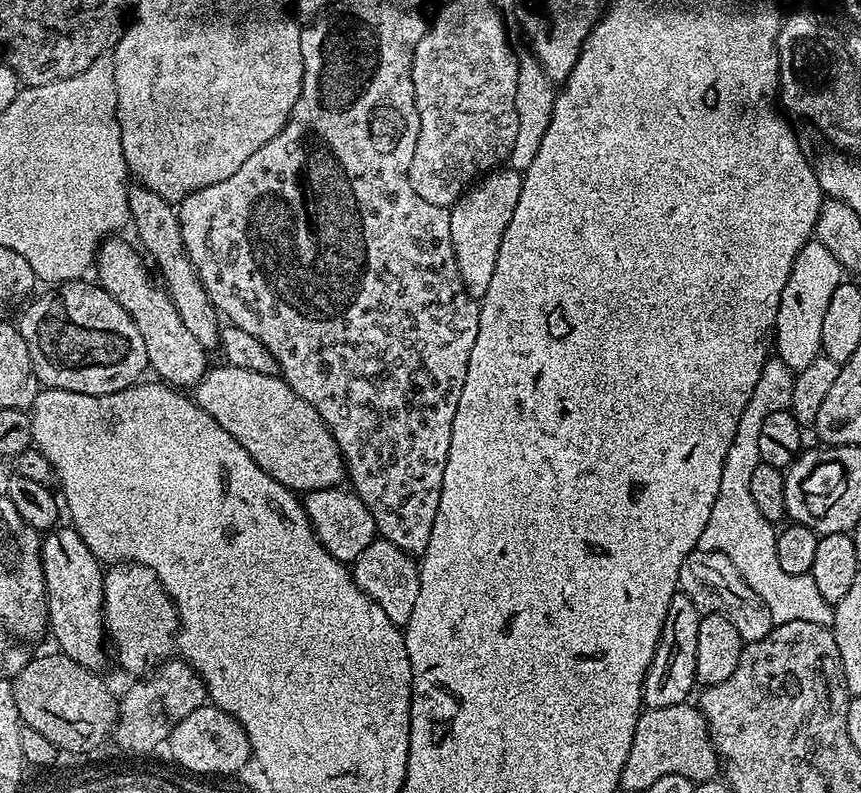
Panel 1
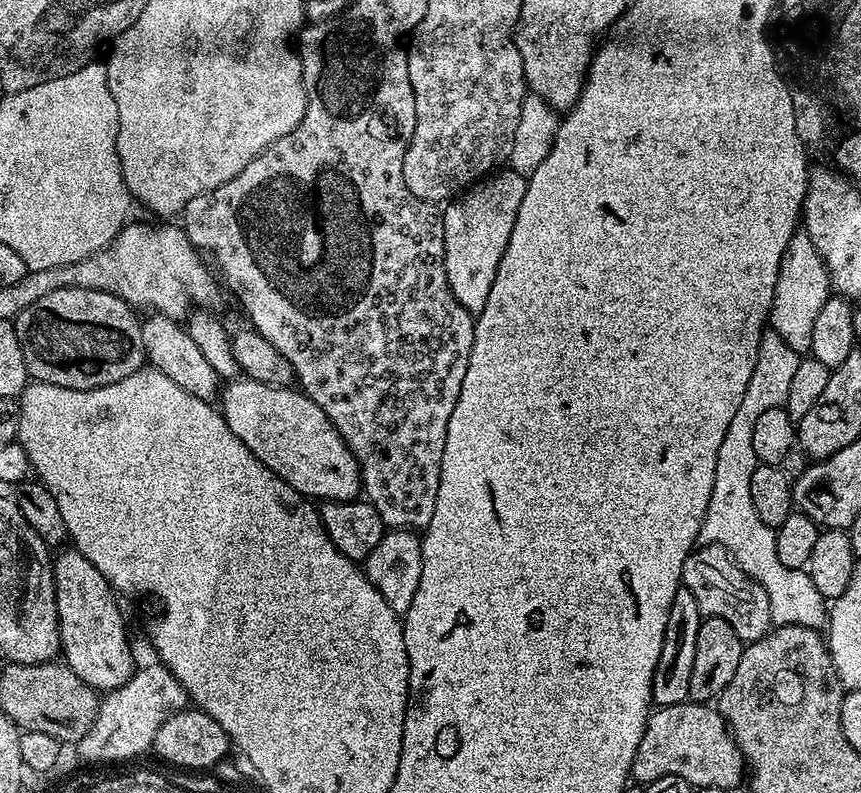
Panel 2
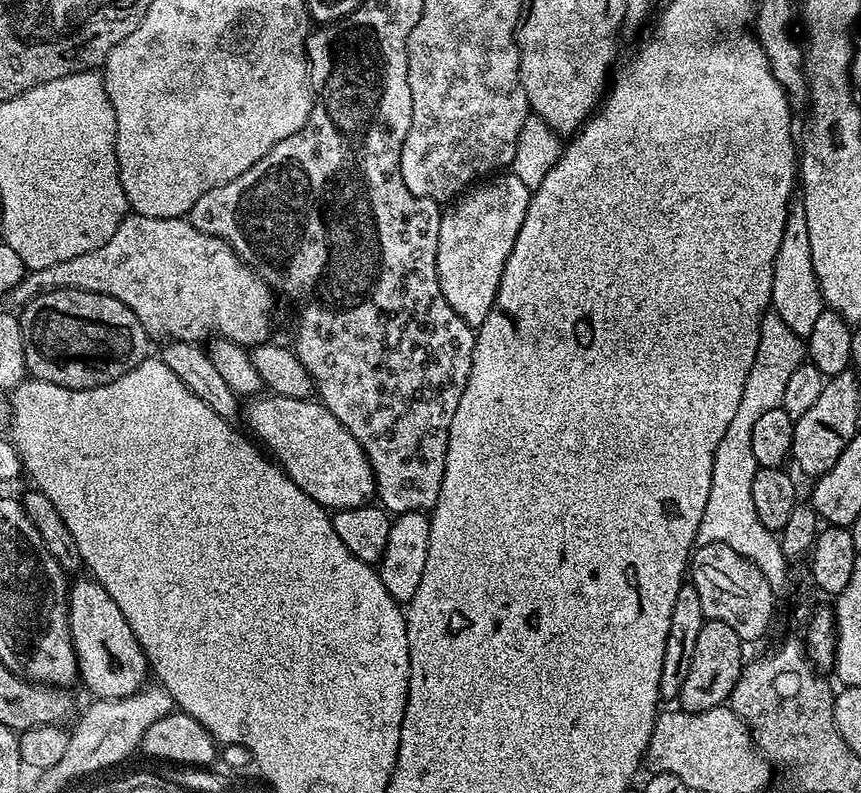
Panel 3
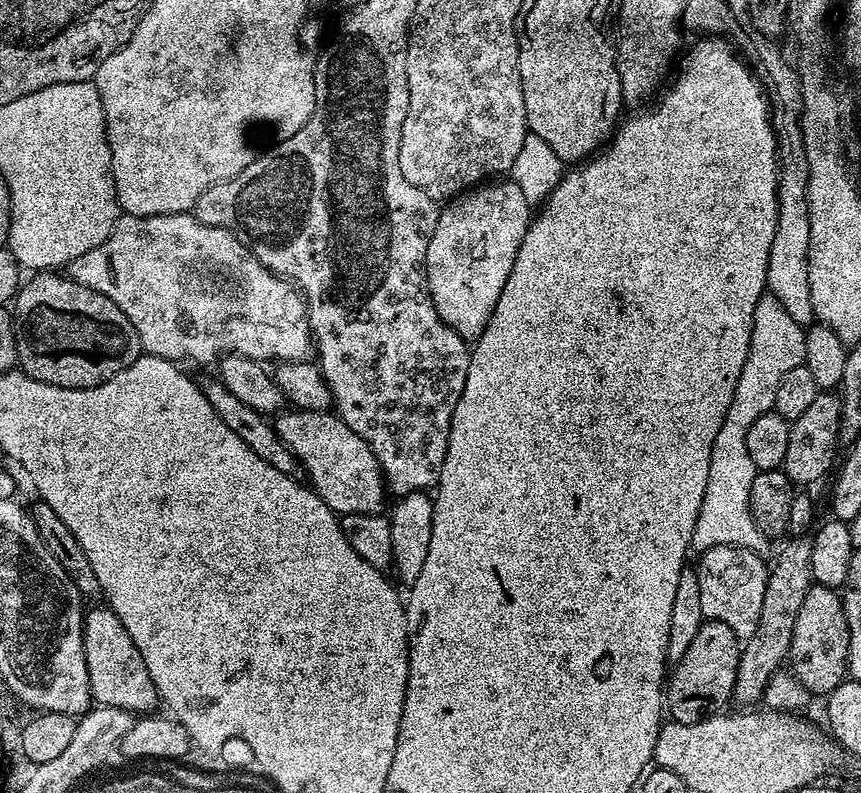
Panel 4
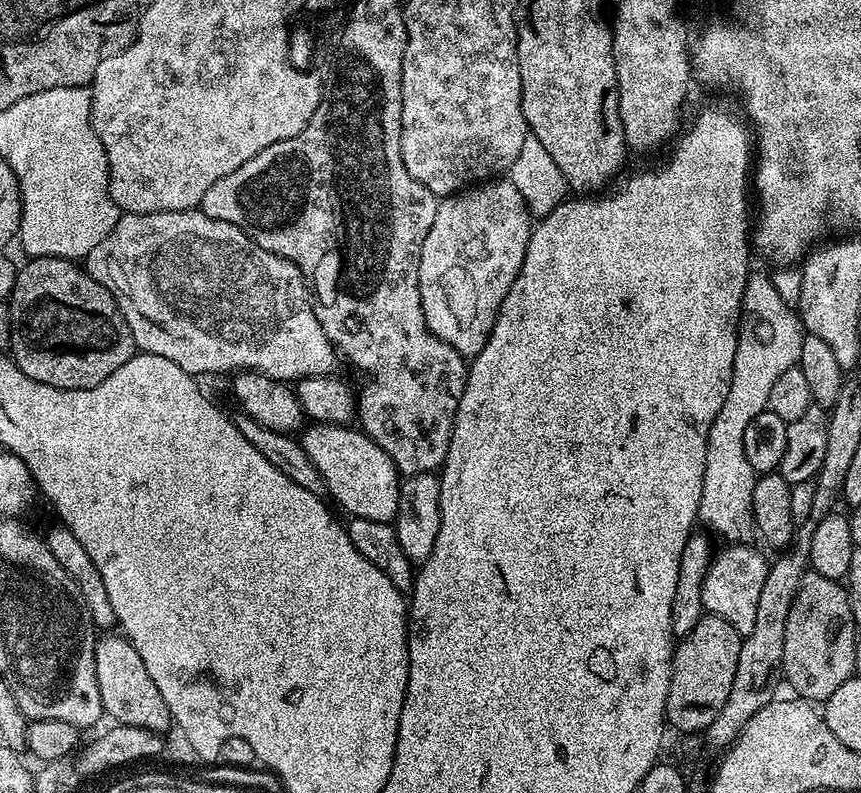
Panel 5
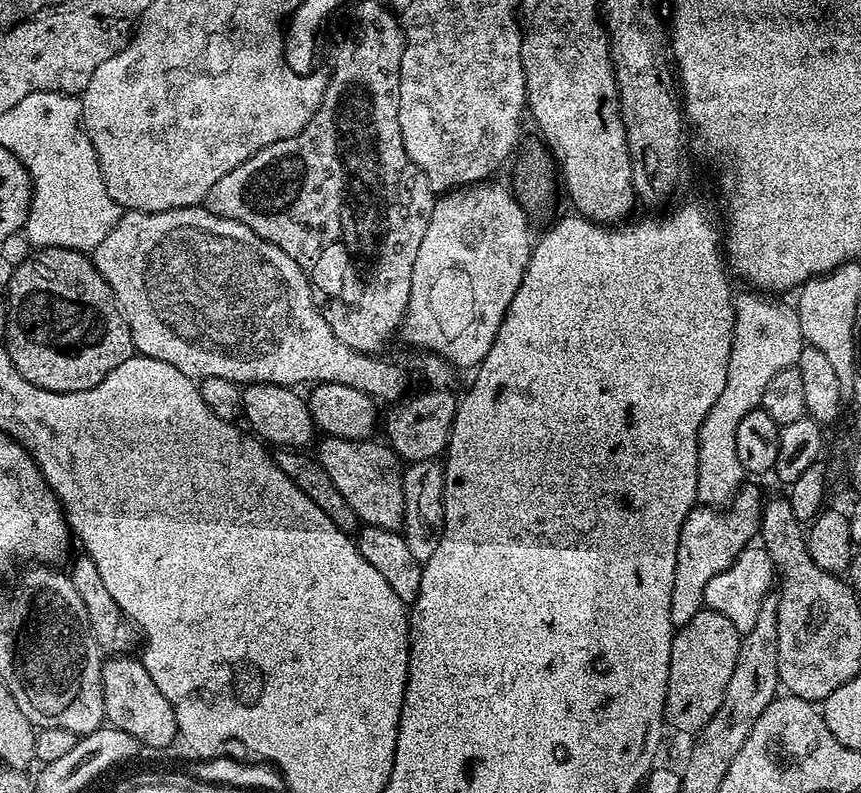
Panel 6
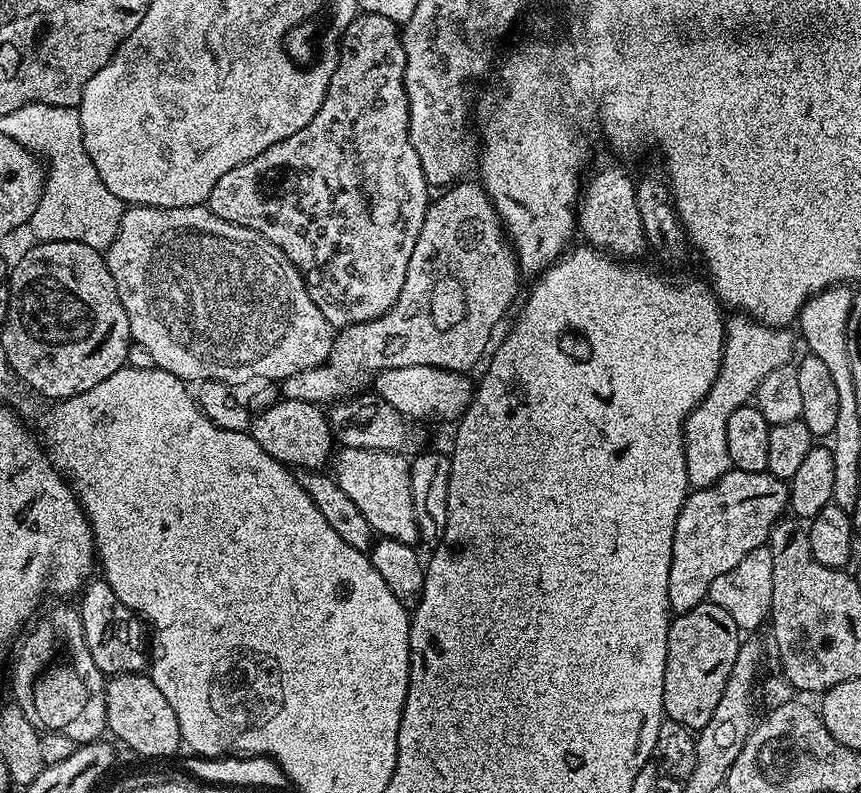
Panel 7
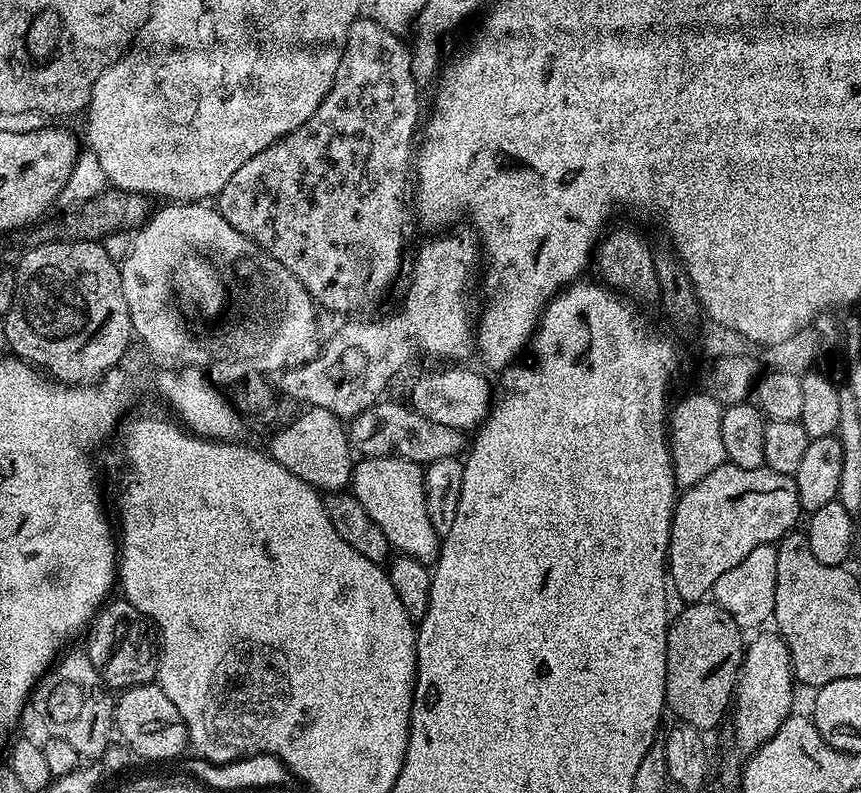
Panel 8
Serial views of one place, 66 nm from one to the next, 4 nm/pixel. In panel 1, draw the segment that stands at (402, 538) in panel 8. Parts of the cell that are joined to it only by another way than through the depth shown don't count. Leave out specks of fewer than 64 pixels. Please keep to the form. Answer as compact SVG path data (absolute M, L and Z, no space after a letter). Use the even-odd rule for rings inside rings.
M227 362L221 365L221 368L209 367L199 384L195 385L195 402L243 446L246 454L250 454L250 458L254 458L254 462L258 462L258 466L270 474L270 478L282 482L282 486L297 494L335 488L345 483L346 465L338 450L338 442L334 442L318 410L314 410L306 398L294 394L292 387L279 375L254 374L254 370L233 368Z

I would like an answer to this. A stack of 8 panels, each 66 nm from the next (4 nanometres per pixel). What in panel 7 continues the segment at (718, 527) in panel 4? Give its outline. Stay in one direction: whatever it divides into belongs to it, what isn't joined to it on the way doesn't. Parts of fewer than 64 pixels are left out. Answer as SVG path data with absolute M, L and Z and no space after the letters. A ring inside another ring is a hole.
M740 314L727 317L724 357L718 378L706 398L702 398L702 402L688 414L684 423L686 474L693 489L709 488L732 468L730 449L726 446L726 422L730 422L730 414L734 414L734 410L755 397L762 378L766 378L770 370L778 370L778 366L793 359L792 336L788 331L787 327L769 328L767 324Z

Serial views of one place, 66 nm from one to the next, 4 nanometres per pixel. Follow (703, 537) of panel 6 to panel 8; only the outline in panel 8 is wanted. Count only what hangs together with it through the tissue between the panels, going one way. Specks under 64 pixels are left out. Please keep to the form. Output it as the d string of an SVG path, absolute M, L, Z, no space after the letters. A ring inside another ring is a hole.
M725 463L718 470L710 470L702 482L679 493L676 508L672 512L672 529L666 553L666 576L670 588L684 599L684 602L700 602L711 593L714 582L738 566L750 550L763 544L775 545L797 527L796 519L802 516L798 486L793 477L778 474L768 467L742 470L742 466Z

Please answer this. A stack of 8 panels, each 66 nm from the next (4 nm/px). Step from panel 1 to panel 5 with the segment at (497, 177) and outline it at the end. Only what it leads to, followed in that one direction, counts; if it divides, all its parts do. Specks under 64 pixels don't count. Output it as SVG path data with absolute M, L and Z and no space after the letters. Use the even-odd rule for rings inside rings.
M492 178L469 186L443 197L437 203L430 234L426 234L426 242L422 242L422 258L418 262L418 290L426 326L439 340L454 346L460 356L477 356L482 346L486 346L502 302L506 294L510 294L510 286L514 286L514 278L518 278L522 270L533 227L534 220L528 215L522 194L514 190L512 181L507 178Z

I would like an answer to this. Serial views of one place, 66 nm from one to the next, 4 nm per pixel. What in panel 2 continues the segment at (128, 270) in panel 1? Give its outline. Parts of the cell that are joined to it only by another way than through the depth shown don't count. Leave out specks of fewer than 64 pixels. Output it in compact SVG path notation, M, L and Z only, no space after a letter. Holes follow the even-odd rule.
M152 314L149 317L148 321L145 319L140 325L147 363L166 374L170 382L182 386L186 394L194 394L194 398L202 398L209 402L215 401L222 392L220 375L211 368L210 362L206 362L202 350L198 350L198 342L190 338L187 327L181 321L171 320L168 316Z

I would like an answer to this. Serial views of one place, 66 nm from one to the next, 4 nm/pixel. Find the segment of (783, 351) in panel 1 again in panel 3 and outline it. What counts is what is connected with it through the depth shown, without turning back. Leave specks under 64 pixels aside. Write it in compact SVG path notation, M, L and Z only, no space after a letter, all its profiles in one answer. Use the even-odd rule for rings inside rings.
M792 202L788 205L786 230L782 230L778 258L774 258L774 282L770 308L780 315L782 322L786 322L790 330L794 330L794 334L802 338L806 338L810 330L814 330L814 321L817 320L818 314L826 310L810 258L810 226L806 226L806 210L800 202Z

